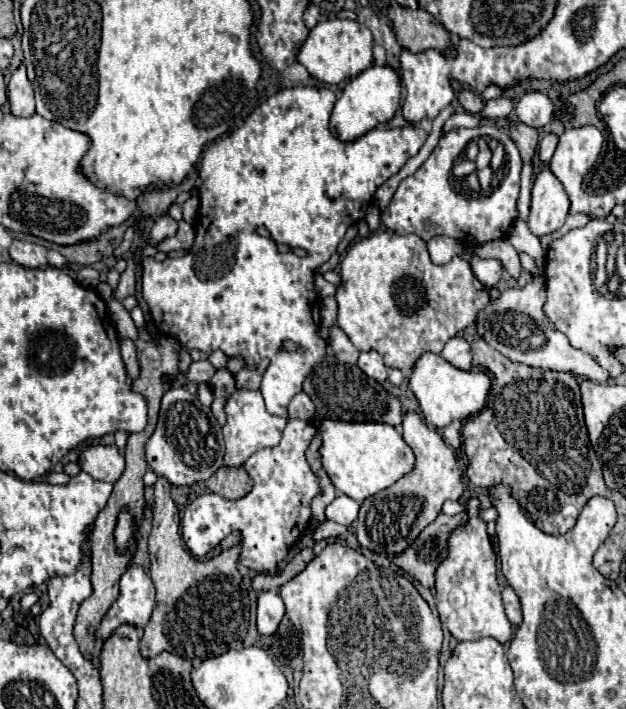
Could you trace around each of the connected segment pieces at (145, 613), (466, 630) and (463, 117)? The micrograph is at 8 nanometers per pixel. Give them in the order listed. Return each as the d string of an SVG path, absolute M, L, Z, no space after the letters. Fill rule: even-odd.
M128 568L124 572L120 596L104 616L96 636L106 640L120 624L144 628L144 624L148 624L148 616L152 614L154 604L156 602L150 576L142 568Z
M470 496L464 500L464 508L468 520L452 530L448 538L448 552L434 574L436 608L438 614L446 618L446 626L458 642L492 636L500 644L506 644L512 638L512 626L504 614L500 586L496 580L496 554L486 532L486 522L480 514L480 500Z
M462 112L455 113L446 121L442 128L441 134L449 132L452 128L474 128L480 125L480 121L481 117L479 115L472 115L470 113Z

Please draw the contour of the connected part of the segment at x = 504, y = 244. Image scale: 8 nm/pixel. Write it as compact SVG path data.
M508 238L480 244L474 248L474 254L480 258L496 258L512 278L520 276L520 256Z

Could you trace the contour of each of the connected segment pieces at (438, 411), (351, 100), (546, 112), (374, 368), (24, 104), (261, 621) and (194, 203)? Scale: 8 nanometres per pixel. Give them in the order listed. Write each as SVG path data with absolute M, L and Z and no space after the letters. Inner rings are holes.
M424 354L410 374L410 388L420 402L424 420L430 426L444 428L452 420L466 420L484 408L490 392L490 376L482 370L460 370L438 354Z
M388 64L384 66L370 66L368 70L360 72L356 78L352 78L346 88L342 90L342 96L338 98L334 110L332 110L332 130L342 140L356 140L364 132L376 128L382 122L392 120L392 116L400 108L400 96L402 96L402 80L394 68Z
M526 92L516 104L516 114L520 122L542 128L552 118L552 100L544 92Z
M370 350L370 352L360 352L360 358L358 358L358 366L360 370L368 376L368 378L374 378L376 382L384 384L386 378L388 378L388 368L384 366L384 362L380 360L380 354Z
M20 66L8 84L8 102L14 116L32 116L34 114L34 90L26 78L26 68Z
M260 592L258 596L258 632L274 634L284 618L284 602L278 592Z
M191 197L186 200L184 206L182 206L182 210L184 210L184 220L186 220L186 222L192 222L192 220L195 220L199 210L199 198Z

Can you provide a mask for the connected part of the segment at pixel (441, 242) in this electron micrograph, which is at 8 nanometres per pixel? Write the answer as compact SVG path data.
M434 236L426 242L428 252L430 252L430 260L434 264L446 264L448 260L452 260L452 256L462 252L462 244L456 238L450 236Z

